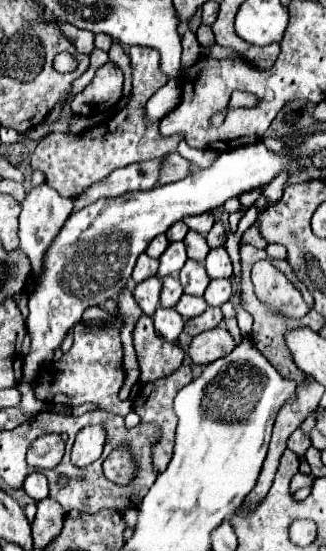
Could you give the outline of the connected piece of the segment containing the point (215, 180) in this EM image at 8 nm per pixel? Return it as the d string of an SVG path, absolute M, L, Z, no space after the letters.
M257 141L253 145L221 153L211 167L193 171L181 181L159 185L149 191L101 199L77 213L71 213L59 237L49 247L45 255L45 271L29 297L27 333L31 337L31 351L23 357L23 379L35 387L39 369L53 361L55 349L61 347L67 331L79 323L83 311L89 305L99 305L109 297L119 295L123 283L131 277L137 257L157 235L165 233L173 223L187 215L213 211L231 197L255 187L265 187L281 169L287 169L291 175L299 167L301 163L295 163L289 155L271 153L261 141Z

